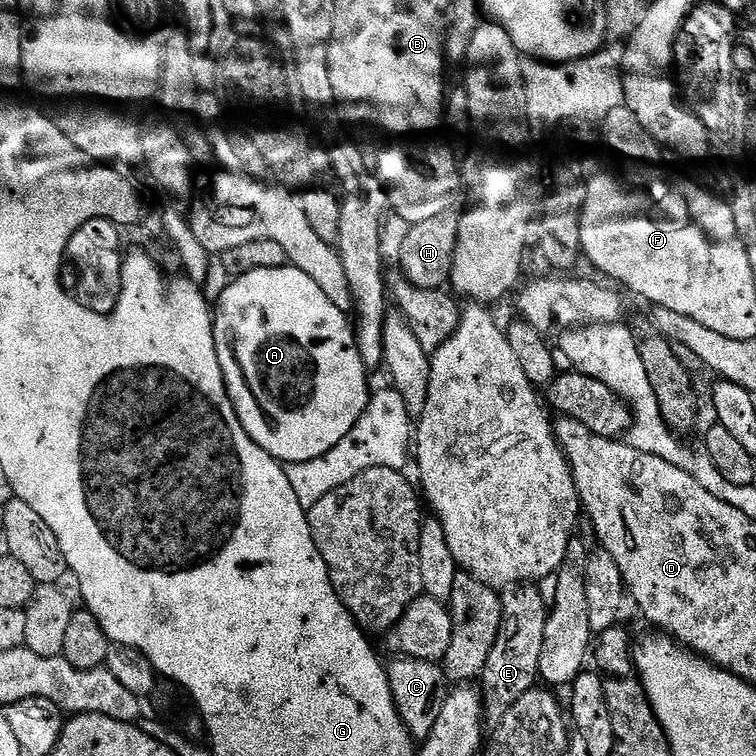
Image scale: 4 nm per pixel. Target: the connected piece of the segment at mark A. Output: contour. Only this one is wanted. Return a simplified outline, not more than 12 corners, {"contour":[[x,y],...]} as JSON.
{"contour":[[302,270],[235,277],[212,329],[246,434],[285,465],[370,399],[349,317]]}

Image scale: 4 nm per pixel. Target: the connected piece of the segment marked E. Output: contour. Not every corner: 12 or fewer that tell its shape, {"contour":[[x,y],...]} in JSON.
{"contour":[[535,583],[503,593],[478,681],[495,730],[537,687],[549,606]]}

